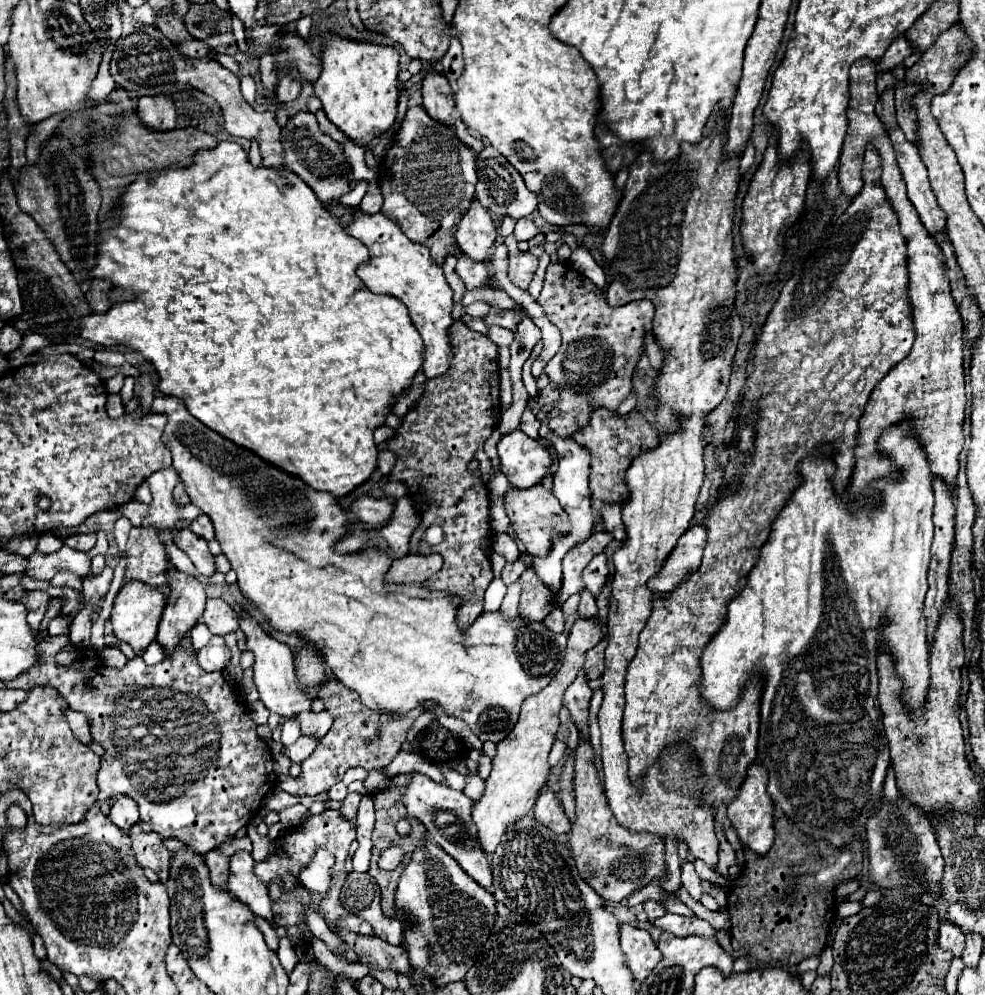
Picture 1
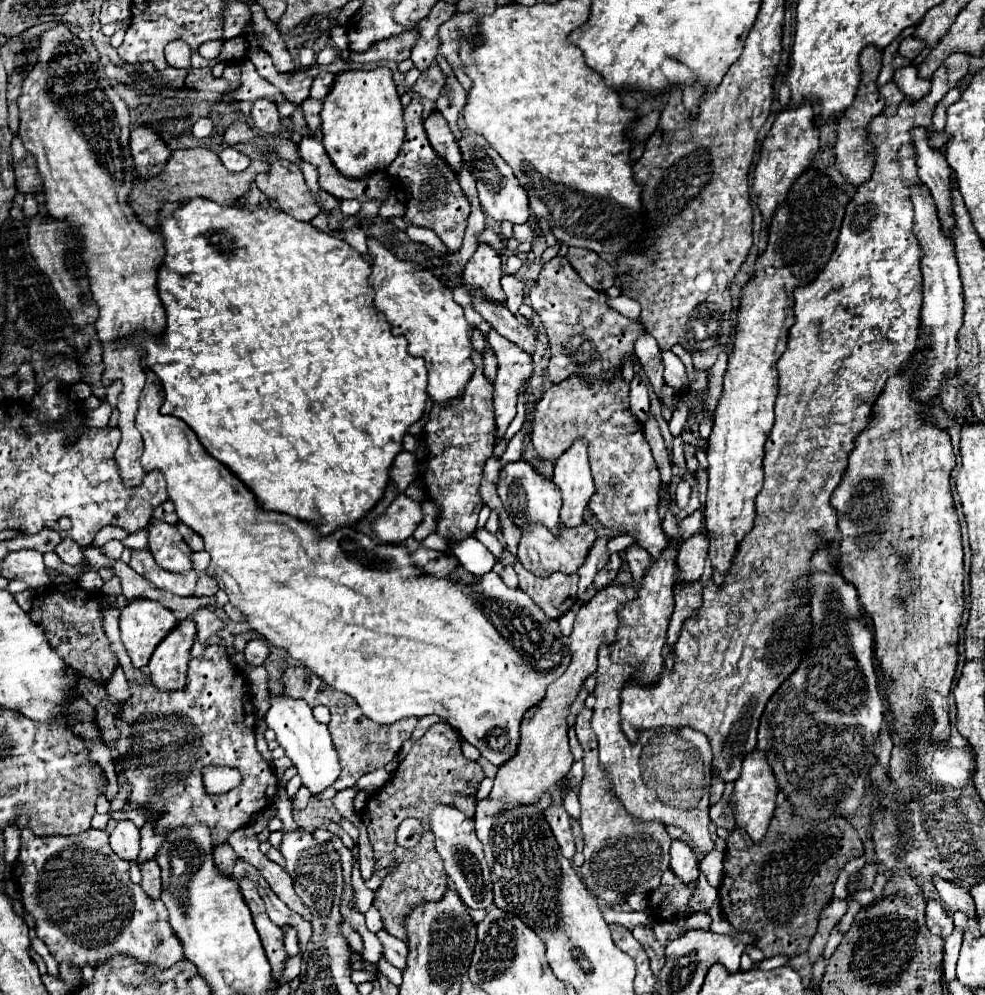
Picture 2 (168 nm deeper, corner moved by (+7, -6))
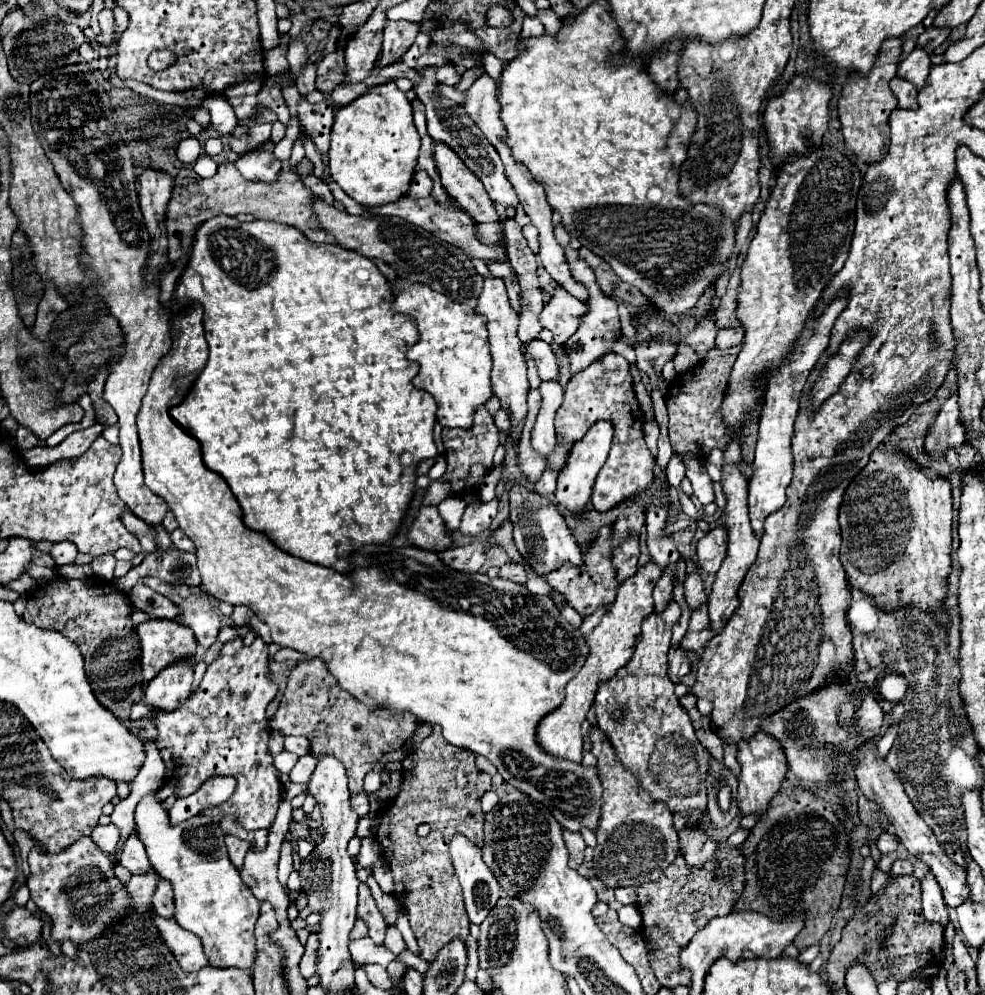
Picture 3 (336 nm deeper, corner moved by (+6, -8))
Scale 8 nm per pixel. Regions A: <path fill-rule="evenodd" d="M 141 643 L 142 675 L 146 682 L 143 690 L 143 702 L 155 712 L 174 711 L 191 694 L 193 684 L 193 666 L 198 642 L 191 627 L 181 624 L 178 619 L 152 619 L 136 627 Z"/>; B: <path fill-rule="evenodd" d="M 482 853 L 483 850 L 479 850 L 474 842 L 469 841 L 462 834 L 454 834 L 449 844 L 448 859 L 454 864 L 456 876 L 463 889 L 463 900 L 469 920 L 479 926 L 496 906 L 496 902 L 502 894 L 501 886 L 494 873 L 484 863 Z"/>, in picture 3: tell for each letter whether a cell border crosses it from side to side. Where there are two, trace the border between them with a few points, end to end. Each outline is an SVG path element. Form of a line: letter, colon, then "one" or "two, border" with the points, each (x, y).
A: two, border (191, 663), (187, 660), (182, 660), (167, 665), (146, 683)
B: one

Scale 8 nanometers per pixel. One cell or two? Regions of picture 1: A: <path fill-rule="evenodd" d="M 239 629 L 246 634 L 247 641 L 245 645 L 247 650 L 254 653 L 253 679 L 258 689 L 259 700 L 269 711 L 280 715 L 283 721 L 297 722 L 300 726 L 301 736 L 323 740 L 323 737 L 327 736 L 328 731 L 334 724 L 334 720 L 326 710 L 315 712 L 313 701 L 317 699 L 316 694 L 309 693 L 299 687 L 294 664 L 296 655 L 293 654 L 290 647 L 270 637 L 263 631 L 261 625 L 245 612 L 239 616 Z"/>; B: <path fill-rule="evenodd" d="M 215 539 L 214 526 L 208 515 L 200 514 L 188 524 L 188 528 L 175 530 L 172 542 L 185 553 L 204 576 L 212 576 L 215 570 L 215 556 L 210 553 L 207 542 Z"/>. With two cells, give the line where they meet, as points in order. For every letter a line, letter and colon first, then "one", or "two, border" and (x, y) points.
A: one
B: two, border (188, 529), (191, 529), (206, 542)

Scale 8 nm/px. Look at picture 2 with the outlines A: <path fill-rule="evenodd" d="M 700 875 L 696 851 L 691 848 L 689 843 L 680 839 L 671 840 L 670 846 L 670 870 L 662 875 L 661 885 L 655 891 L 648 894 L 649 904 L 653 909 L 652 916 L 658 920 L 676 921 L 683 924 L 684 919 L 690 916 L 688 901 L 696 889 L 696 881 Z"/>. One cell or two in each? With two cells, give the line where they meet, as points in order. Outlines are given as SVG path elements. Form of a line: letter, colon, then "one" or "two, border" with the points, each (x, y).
A: two, border (670, 870), (685, 883), (695, 883)

